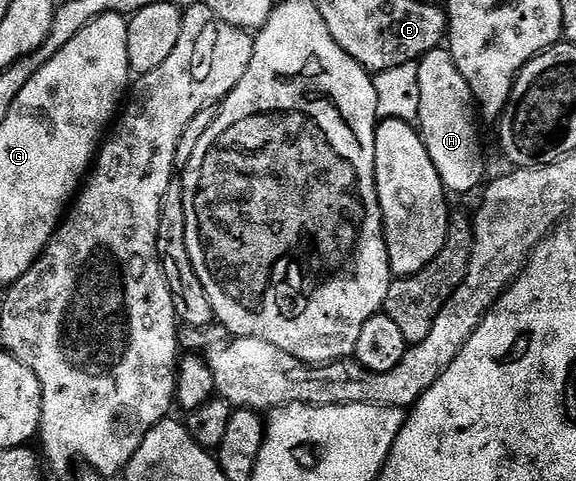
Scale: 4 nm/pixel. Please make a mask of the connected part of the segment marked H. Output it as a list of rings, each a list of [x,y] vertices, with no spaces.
[[[444,47],[422,57],[418,69],[420,105],[416,125],[427,154],[447,192],[468,193],[478,189],[484,181],[484,157],[478,148],[478,119],[469,84]]]

